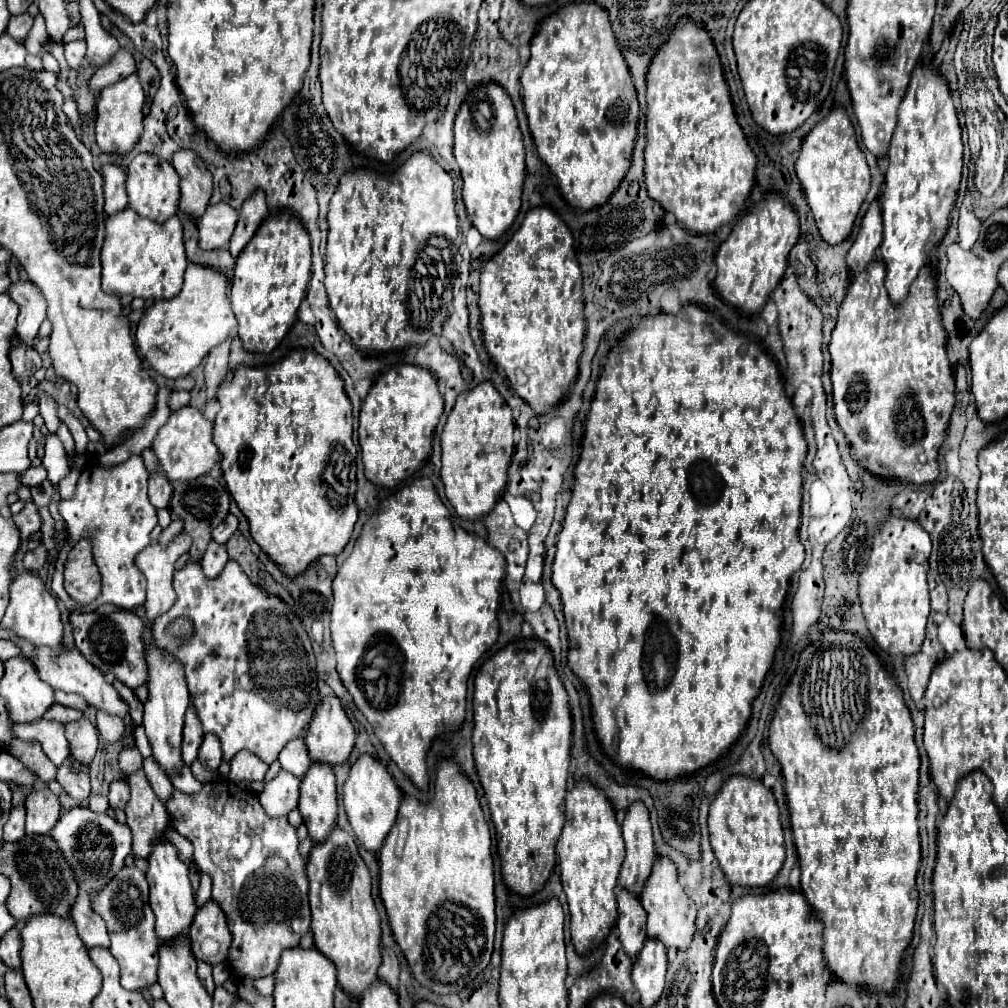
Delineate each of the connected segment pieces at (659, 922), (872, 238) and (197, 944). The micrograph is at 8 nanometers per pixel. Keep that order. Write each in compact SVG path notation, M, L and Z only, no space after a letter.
M657 856L653 864L653 872L645 882L645 888L639 898L647 912L647 936L659 938L667 948L685 950L691 944L691 936L695 932L697 908L695 908L695 902L685 894L683 884L679 880L677 864L671 858Z
M875 198L869 206L869 210L865 212L863 220L861 220L861 230L847 254L847 264L849 264L849 272L853 276L857 276L859 272L865 270L865 266L869 264L869 260L875 258L877 248L883 240L883 216L881 216L881 204L879 198Z
M209 900L203 908L199 908L189 928L189 938L197 960L207 964L225 962L231 944L231 932L221 906Z

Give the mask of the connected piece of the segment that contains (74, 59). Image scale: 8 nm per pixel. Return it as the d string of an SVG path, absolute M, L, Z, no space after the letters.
M69 42L65 46L65 60L67 60L67 64L69 64L71 70L77 72L77 68L81 66L79 62L81 62L85 50L87 50L87 44L85 42Z

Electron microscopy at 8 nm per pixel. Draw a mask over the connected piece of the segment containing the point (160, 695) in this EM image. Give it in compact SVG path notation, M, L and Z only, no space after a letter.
M157 646L145 650L147 664L149 664L149 702L145 704L145 720L143 726L147 730L153 758L161 772L173 780L181 776L183 770L183 756L181 756L181 742L183 742L183 716L189 708L189 692L183 678L183 670L175 664L175 660L163 654Z

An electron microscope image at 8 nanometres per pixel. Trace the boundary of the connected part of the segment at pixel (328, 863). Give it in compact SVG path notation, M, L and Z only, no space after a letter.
M333 826L327 840L313 844L307 856L307 878L315 948L335 964L339 986L359 998L363 990L377 980L377 968L381 964L381 928L371 898L369 870L357 852L355 840L343 828Z

